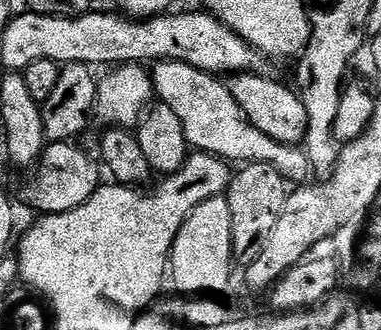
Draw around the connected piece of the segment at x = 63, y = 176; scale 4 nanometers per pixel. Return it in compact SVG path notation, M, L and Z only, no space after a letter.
M73 141L49 143L33 167L34 179L23 188L22 198L28 205L35 206L39 215L72 212L72 208L80 208L84 200L88 200L98 191L99 167L96 162L94 167L93 160L74 145L78 144Z

